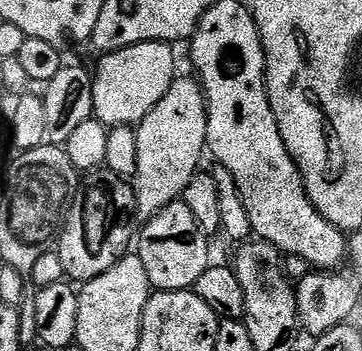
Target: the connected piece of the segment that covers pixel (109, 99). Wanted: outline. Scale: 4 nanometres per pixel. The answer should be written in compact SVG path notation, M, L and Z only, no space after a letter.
M142 42L103 54L93 72L93 116L106 126L135 126L165 96L177 77L174 47L166 42Z

